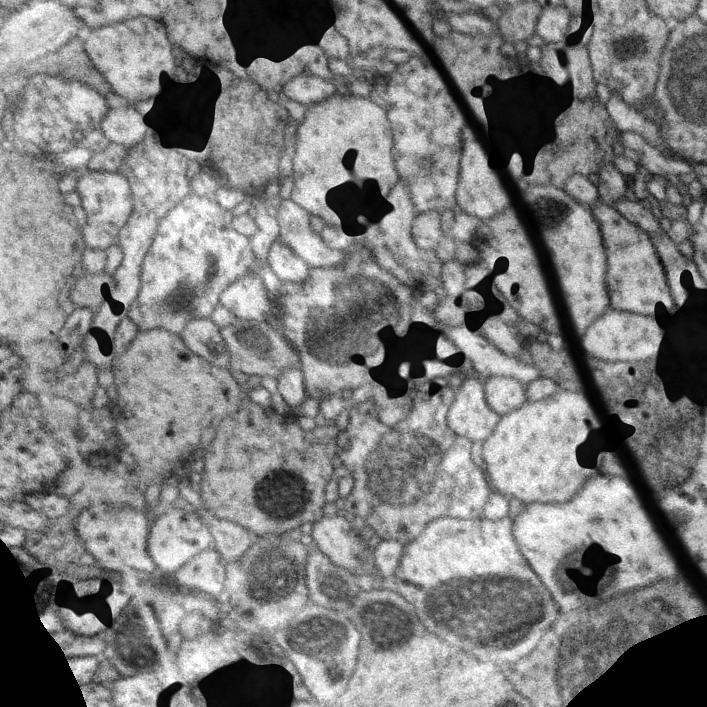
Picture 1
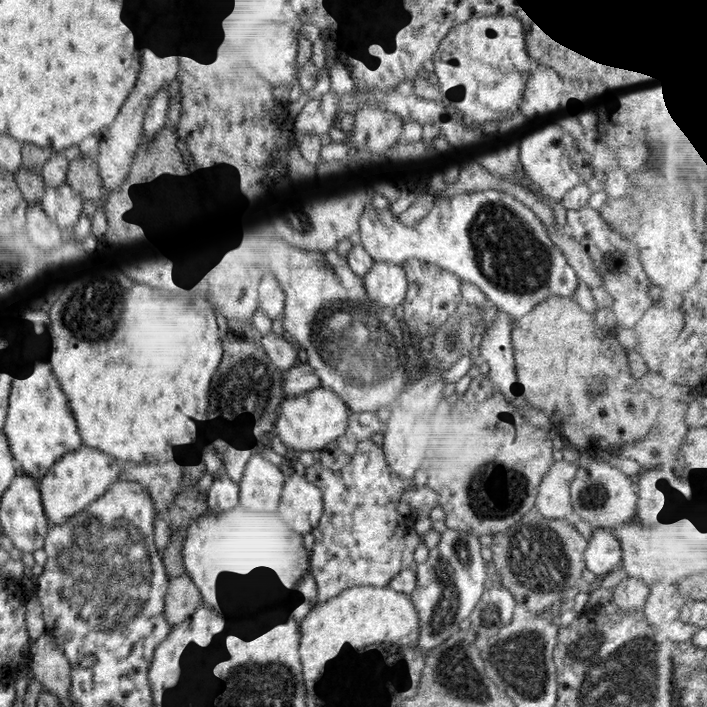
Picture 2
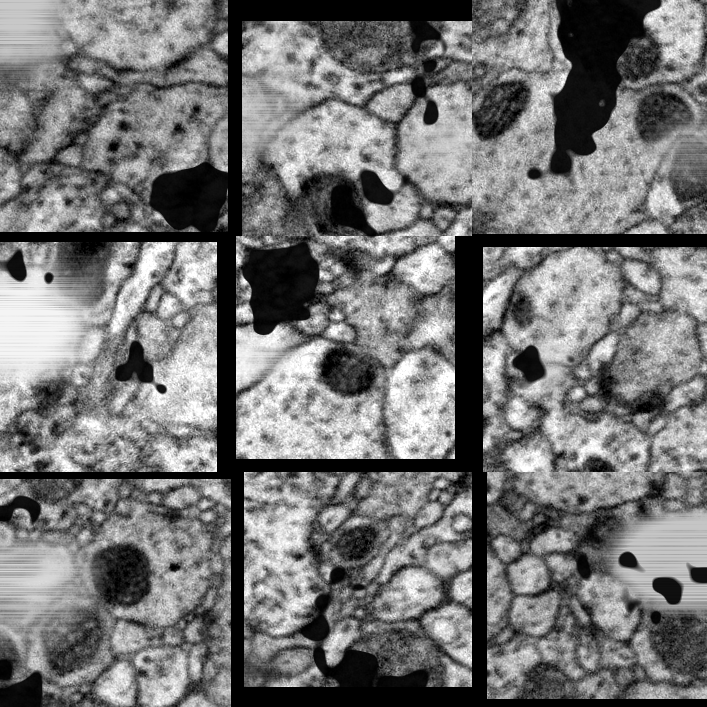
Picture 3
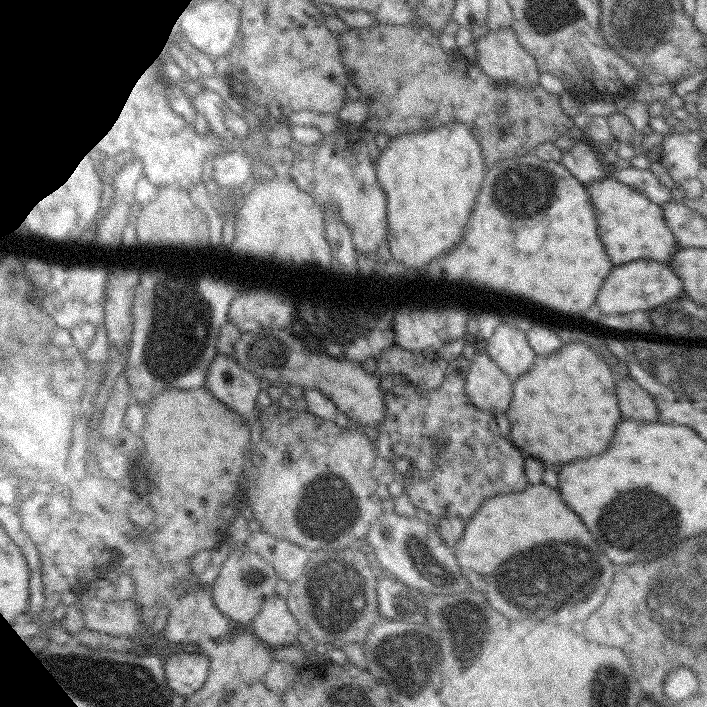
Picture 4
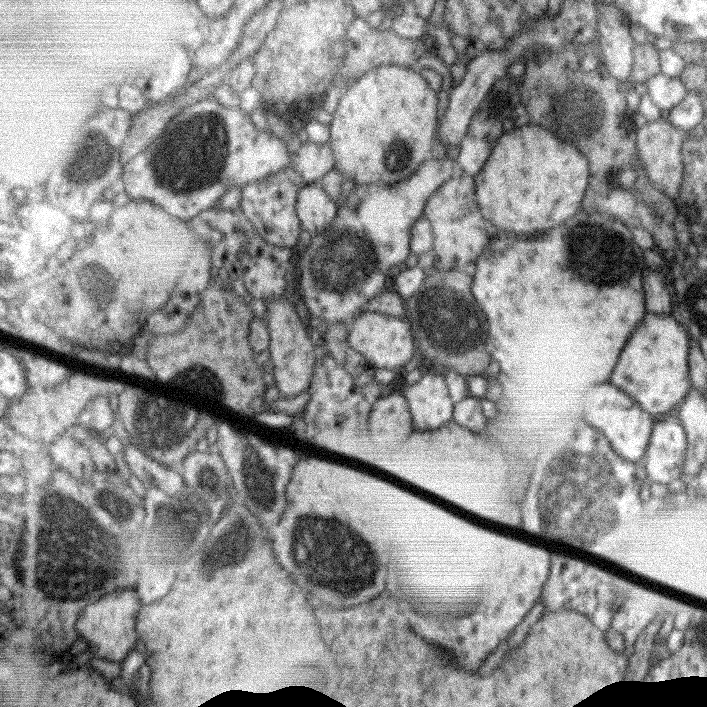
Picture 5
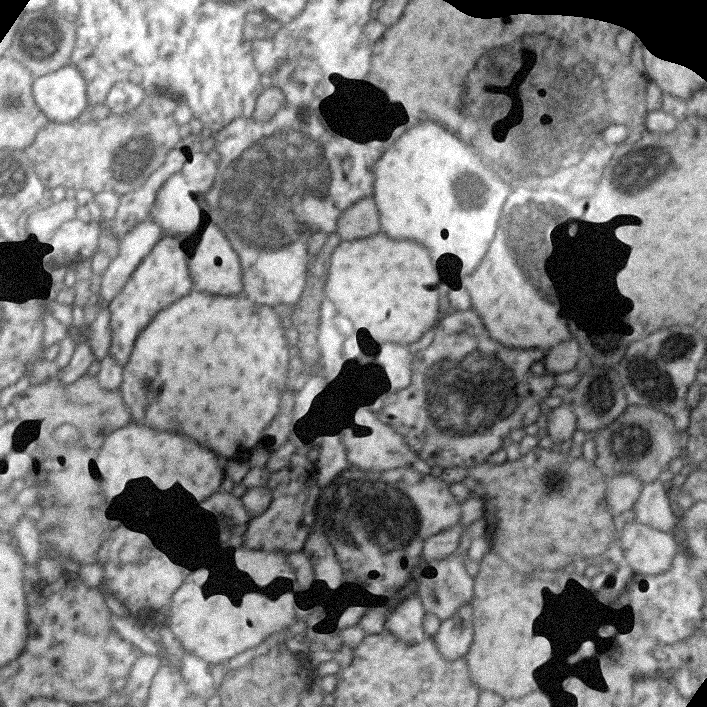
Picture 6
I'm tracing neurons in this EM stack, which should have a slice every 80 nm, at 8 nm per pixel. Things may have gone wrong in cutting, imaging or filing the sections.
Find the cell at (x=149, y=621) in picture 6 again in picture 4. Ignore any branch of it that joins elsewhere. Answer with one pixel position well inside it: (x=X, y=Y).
(x=345, y=168)

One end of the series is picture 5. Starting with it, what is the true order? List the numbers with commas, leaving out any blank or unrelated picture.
5, 2, 4, 3, 1, 6

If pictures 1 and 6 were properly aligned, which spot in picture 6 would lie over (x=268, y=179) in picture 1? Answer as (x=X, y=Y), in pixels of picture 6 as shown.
(x=290, y=657)

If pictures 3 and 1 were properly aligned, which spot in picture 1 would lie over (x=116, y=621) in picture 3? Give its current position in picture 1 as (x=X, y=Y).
(x=252, y=530)

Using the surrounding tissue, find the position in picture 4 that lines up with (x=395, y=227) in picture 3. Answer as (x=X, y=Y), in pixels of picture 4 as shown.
(x=569, y=507)

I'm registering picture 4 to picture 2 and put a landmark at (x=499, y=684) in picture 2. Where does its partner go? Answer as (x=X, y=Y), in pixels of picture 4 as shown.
(x=442, y=669)

